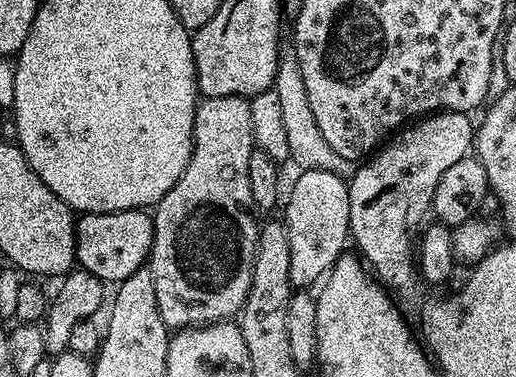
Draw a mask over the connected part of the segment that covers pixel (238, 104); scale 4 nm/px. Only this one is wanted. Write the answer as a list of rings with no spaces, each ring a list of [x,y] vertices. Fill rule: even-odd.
[[[209,96],[201,99],[196,105],[196,117],[192,127],[192,153],[186,170],[182,170],[182,178],[170,186],[170,190],[154,206],[152,225],[154,226],[154,242],[152,254],[148,257],[146,267],[152,271],[154,278],[154,294],[158,298],[158,310],[162,314],[162,322],[169,330],[194,328],[201,324],[218,324],[228,322],[239,313],[241,306],[246,302],[246,294],[250,294],[250,278],[254,272],[254,254],[258,246],[260,224],[256,220],[252,191],[250,190],[250,154],[254,150],[254,141],[251,126],[251,106],[243,96],[223,96],[214,98]]]

